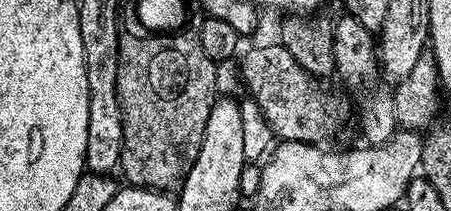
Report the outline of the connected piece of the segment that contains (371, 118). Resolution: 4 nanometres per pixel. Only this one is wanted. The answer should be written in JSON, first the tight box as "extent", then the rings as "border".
{"extent":[334,16,397,146],"border":[[[343,16],[334,23],[335,71],[340,80],[355,93],[359,105],[359,126],[363,129],[363,142],[368,146],[383,146],[397,132],[395,120],[395,96],[392,87],[381,77],[381,67],[377,61],[377,38],[356,18]]]}

